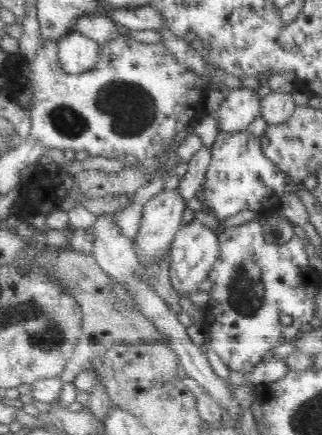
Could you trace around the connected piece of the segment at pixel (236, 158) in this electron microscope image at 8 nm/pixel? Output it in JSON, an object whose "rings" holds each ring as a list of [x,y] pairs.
{"rings":[[[248,128],[235,133],[219,131],[211,151],[212,158],[201,187],[201,211],[214,216],[219,225],[222,220],[232,218],[242,210],[258,212],[266,204],[274,206],[284,196],[288,176],[263,155],[259,137]]]}

